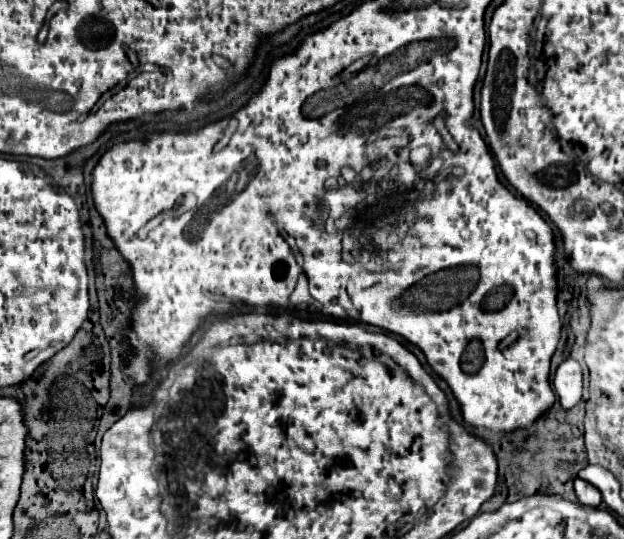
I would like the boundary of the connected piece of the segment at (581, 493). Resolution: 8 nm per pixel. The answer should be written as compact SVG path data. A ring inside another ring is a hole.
M576 477L574 479L574 489L576 489L576 497L582 505L588 505L588 507L598 507L600 505L600 501L602 501L600 491L594 485L590 485L588 481L582 481L580 477Z

